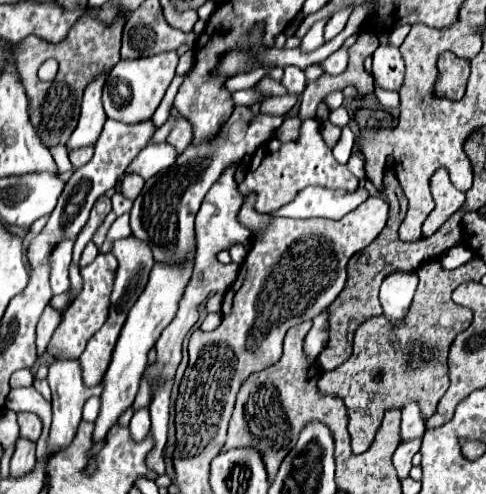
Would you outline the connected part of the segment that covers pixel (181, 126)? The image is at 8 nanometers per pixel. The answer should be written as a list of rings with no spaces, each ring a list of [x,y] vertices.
[[[176,117],[176,123],[170,131],[170,135],[166,137],[166,143],[172,145],[176,149],[176,153],[180,155],[192,141],[192,125],[184,119],[184,117]]]

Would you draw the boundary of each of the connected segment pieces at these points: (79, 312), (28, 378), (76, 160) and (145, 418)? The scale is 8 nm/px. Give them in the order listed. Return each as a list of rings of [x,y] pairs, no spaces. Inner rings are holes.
[[[106,253],[106,255],[98,255],[88,267],[84,267],[80,271],[82,279],[84,279],[84,289],[72,301],[60,327],[54,331],[54,337],[52,337],[50,347],[48,347],[50,355],[54,355],[54,357],[60,355],[60,357],[68,357],[68,359],[80,357],[88,339],[104,325],[104,321],[108,317],[108,303],[110,303],[110,291],[112,291],[112,279],[114,279],[116,267],[118,267],[116,257],[112,253]]]
[[[22,369],[22,371],[16,371],[12,377],[10,377],[10,387],[12,389],[18,389],[18,387],[26,387],[26,385],[32,385],[32,371],[30,369]]]
[[[94,145],[80,147],[80,149],[74,149],[74,151],[70,151],[70,153],[68,153],[70,163],[72,163],[72,167],[74,167],[74,169],[78,169],[78,167],[86,165],[86,163],[92,159],[92,155],[94,155]],[[76,165],[78,165],[78,167],[76,167]]]
[[[146,407],[134,411],[134,417],[130,421],[130,431],[134,439],[142,439],[150,431],[150,413]]]

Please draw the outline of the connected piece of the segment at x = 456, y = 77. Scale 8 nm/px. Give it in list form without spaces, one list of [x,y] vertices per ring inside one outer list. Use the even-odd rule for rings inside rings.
[[[442,53],[438,57],[438,79],[434,83],[434,93],[459,101],[466,91],[470,61],[456,57],[454,53]]]

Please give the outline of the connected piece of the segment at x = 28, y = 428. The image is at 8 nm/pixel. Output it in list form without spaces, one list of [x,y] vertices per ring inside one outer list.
[[[18,413],[18,425],[20,425],[20,437],[38,441],[42,431],[42,421],[34,413]]]

